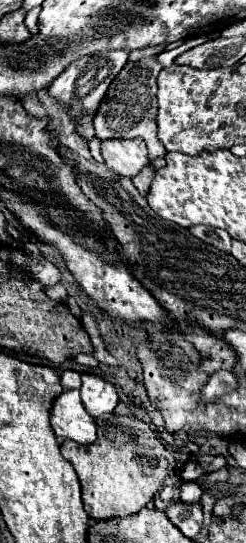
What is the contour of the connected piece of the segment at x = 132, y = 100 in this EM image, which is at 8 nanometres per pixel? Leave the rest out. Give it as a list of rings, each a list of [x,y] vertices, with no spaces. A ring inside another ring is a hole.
[[[144,58],[140,62],[128,62],[118,78],[110,84],[110,90],[106,92],[106,98],[102,100],[102,106],[98,106],[98,114],[94,116],[94,130],[100,140],[110,138],[142,138],[148,146],[148,158],[156,160],[166,154],[162,142],[156,136],[156,114],[158,114],[158,102],[156,100],[156,78],[164,66],[154,58]]]

